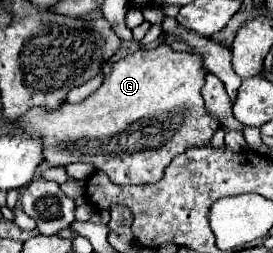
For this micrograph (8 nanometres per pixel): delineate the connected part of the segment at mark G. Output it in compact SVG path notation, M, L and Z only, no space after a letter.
M160 44L158 48L154 50L138 50L122 60L118 60L116 64L112 64L112 72L106 76L104 84L100 86L100 90L96 90L94 94L90 94L86 100L78 102L78 104L62 104L58 110L42 110L42 108L32 108L20 122L24 122L24 132L36 132L42 136L42 142L44 142L44 160L50 164L50 166L66 166L70 162L90 162L96 170L104 172L112 182L116 184L156 184L160 180L160 176L164 176L164 168L172 162L174 156L186 152L188 148L192 146L210 146L210 140L212 136L216 134L216 130L220 128L218 120L214 116L210 116L210 112L206 110L204 106L204 100L202 100L201 88L205 82L205 70L203 68L203 58L198 54L186 54L186 52L174 52L170 46L166 44Z

